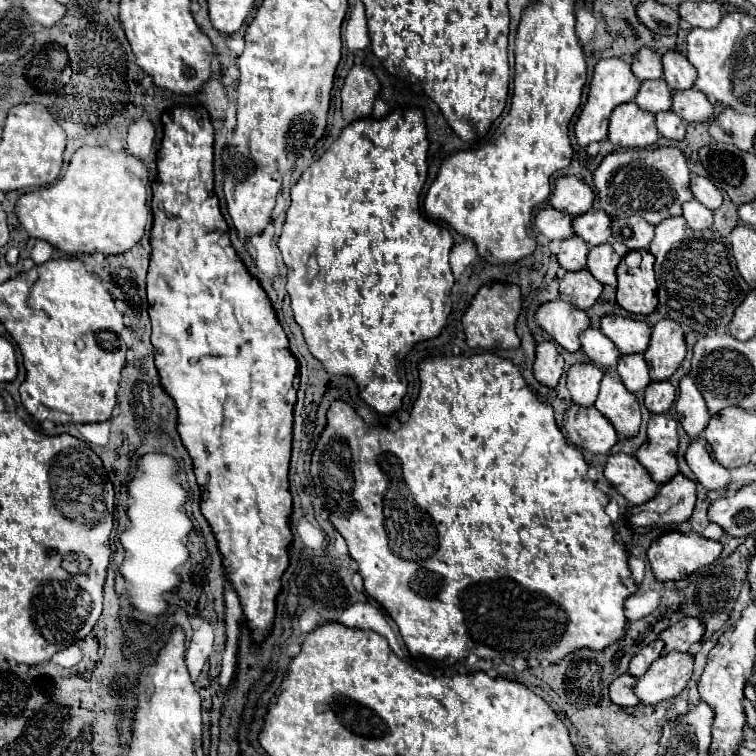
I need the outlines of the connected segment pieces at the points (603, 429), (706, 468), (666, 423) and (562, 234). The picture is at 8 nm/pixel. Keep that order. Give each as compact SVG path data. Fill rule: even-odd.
M572 404L564 414L564 428L572 444L592 454L608 454L610 448L618 442L614 426L594 406L584 408Z
M700 436L698 440L694 440L688 446L686 452L686 462L690 466L690 470L696 474L698 482L706 488L706 490L720 490L726 488L730 484L730 470L726 470L724 466L718 464L718 460L712 454L712 448L708 444L708 440L704 440L704 436Z
M652 414L648 420L648 440L638 448L636 458L658 486L678 474L676 454L678 434L674 418L668 414Z
M544 206L542 210L538 210L534 224L548 240L564 240L574 234L572 216L566 212L560 212L552 206Z

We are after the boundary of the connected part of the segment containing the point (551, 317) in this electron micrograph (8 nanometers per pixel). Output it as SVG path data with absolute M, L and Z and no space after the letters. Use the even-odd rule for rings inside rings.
M562 300L542 304L536 312L536 322L568 352L580 350L580 334L590 328L588 314Z

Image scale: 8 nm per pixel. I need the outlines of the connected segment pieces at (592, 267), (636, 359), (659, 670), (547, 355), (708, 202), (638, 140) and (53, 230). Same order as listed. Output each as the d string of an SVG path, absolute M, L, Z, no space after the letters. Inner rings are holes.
M610 244L594 246L588 252L588 270L592 276L608 286L616 286L616 266L620 262L620 256L612 250Z
M642 354L622 356L620 362L618 362L616 372L624 380L624 386L630 392L634 392L634 394L644 392L644 388L652 382L650 374L648 374L648 364L646 364L646 360L644 360Z
M668 652L652 662L648 672L638 678L634 692L644 704L656 704L666 698L678 696L690 676L692 676L694 658L690 652Z
M542 342L536 348L536 362L534 362L534 376L540 384L548 388L556 388L564 368L564 358L560 356L554 342Z
M694 176L692 182L690 182L690 188L692 188L694 198L696 198L700 204L704 204L706 208L710 208L710 210L720 208L720 204L722 204L722 194L716 190L716 186L714 186L708 178Z
M636 102L620 104L610 116L608 140L622 148L646 148L658 140L656 116L640 110Z
M82 146L78 148L72 158L70 166L56 184L32 190L24 196L20 196L16 204L18 220L22 222L24 230L38 240L50 242L54 248L66 252L66 254L124 254L134 244L138 244L144 236L144 226L148 220L148 206L146 206L146 186L144 186L144 170L146 170L146 182L148 182L148 166L128 154L126 150L112 152L108 146Z

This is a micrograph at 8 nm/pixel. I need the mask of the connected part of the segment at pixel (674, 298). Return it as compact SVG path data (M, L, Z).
M674 216L656 226L650 252L656 256L658 298L668 318L698 334L728 332L734 310L750 290L736 268L730 240L714 230L692 230L682 216Z

